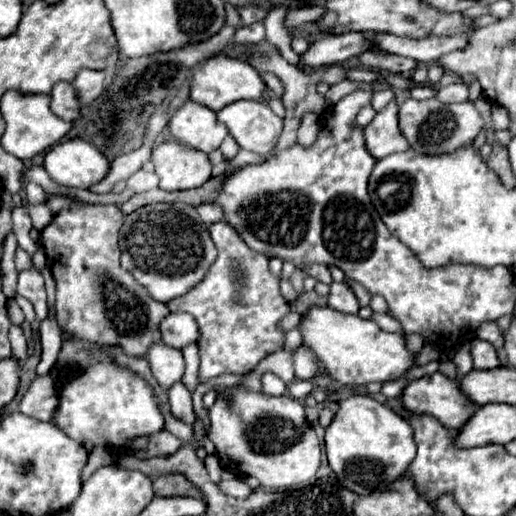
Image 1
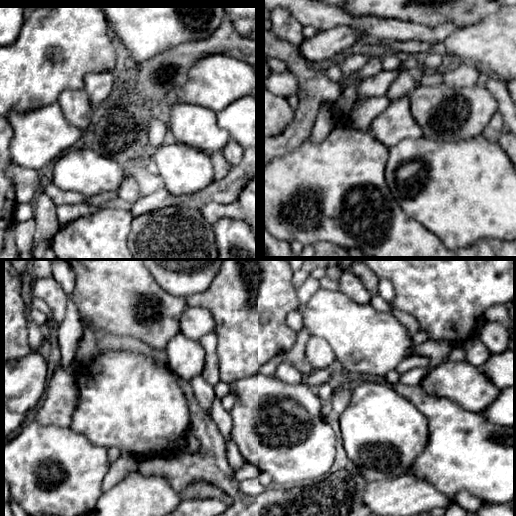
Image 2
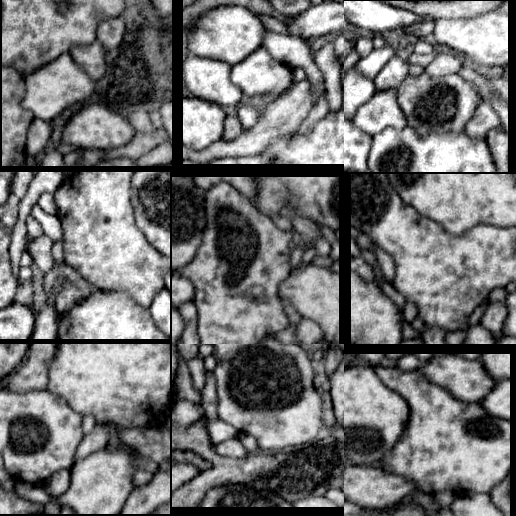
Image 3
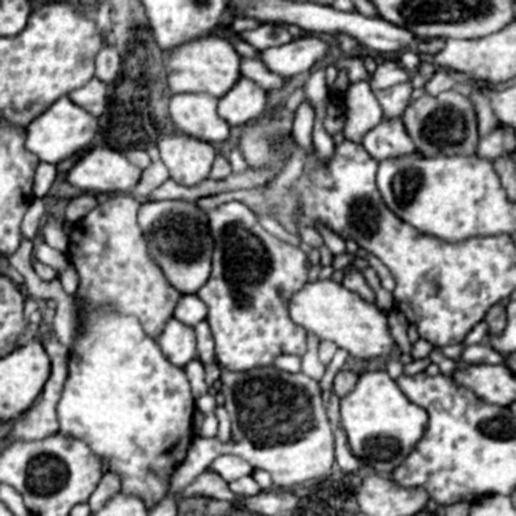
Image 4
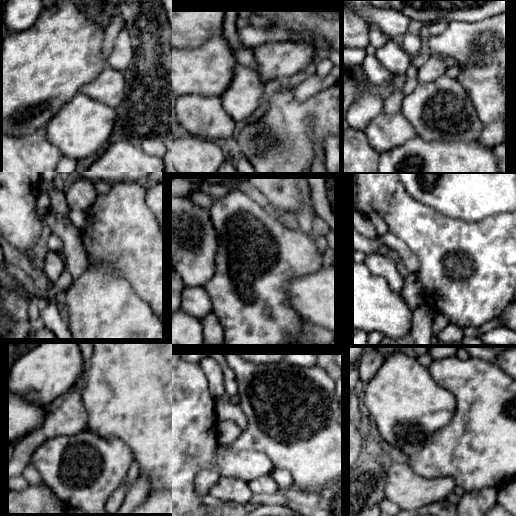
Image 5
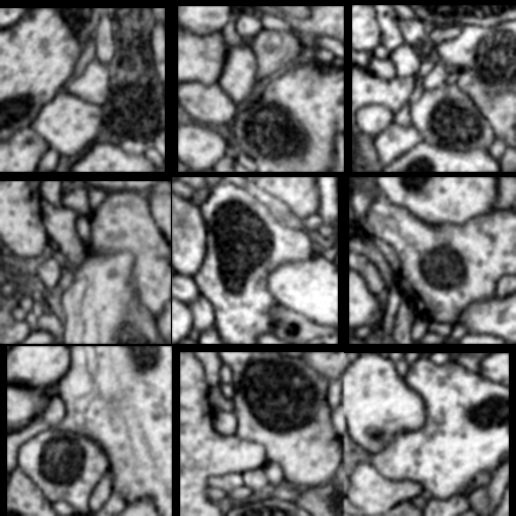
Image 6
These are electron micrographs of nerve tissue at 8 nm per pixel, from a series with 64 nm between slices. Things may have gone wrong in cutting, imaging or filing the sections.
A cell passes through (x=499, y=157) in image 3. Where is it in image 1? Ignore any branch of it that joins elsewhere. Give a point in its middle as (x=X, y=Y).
(x=499, y=162)

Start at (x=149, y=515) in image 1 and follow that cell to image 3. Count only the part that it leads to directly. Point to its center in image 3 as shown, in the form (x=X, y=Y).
(x=164, y=487)

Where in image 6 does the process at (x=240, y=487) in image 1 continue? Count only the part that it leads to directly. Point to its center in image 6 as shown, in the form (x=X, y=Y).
(x=256, y=479)

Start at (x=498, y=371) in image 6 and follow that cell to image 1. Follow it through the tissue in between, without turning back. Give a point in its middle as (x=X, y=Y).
(x=435, y=394)

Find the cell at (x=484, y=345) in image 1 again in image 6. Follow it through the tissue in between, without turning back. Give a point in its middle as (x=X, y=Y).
(x=506, y=287)

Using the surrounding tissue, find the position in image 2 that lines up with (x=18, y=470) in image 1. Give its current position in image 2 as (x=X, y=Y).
(x=43, y=473)

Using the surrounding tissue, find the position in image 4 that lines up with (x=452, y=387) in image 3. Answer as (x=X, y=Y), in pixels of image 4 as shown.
(x=470, y=393)

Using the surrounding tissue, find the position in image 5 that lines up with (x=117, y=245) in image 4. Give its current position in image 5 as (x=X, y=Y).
(x=122, y=231)

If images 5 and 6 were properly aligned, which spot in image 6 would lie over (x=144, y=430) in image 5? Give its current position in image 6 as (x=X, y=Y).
(x=126, y=427)

